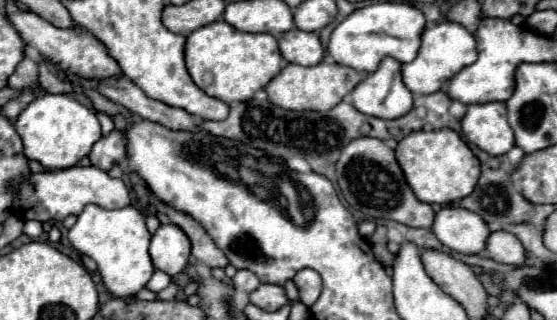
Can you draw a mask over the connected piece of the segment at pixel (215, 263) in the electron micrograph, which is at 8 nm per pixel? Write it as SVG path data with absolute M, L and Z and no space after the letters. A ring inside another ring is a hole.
M154 199L154 205L156 205L158 211L166 213L166 215L170 217L170 221L172 221L174 225L178 225L178 227L188 235L188 239L190 239L190 243L192 243L192 255L196 257L196 261L208 265L210 269L216 269L216 267L224 269L224 267L228 265L226 255L214 245L214 241L206 235L206 231L204 231L190 215L178 213L178 211L174 211L172 207L168 207L168 205L164 205L164 203L160 203L160 201L156 201L156 199Z

